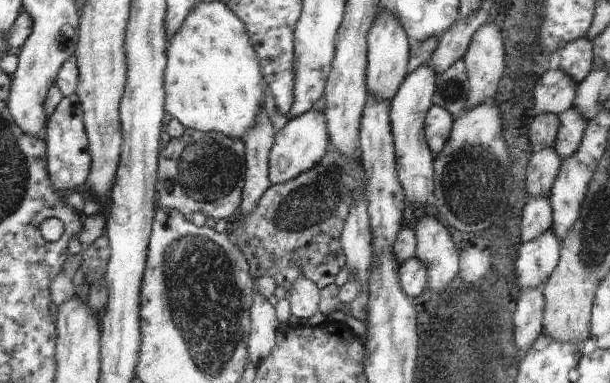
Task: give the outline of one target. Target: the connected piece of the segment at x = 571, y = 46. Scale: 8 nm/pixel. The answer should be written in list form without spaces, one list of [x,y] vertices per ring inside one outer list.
[[[586,38],[567,43],[560,53],[559,69],[567,73],[578,85],[593,69],[593,43]]]

